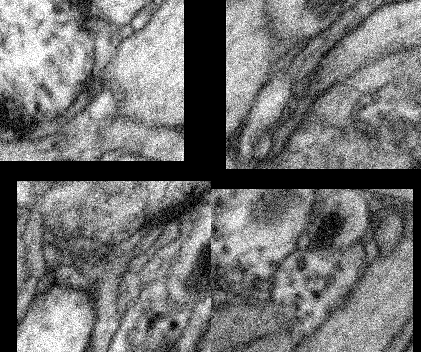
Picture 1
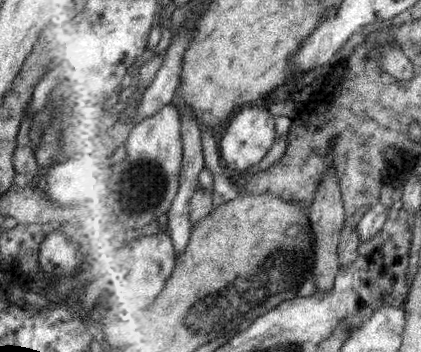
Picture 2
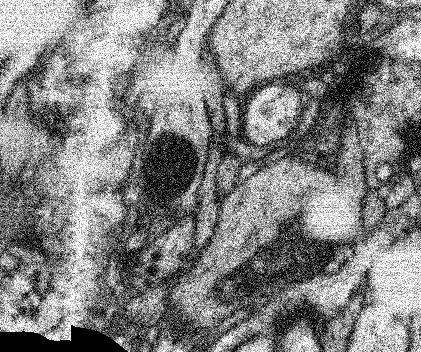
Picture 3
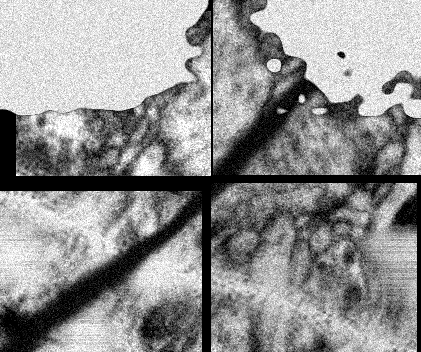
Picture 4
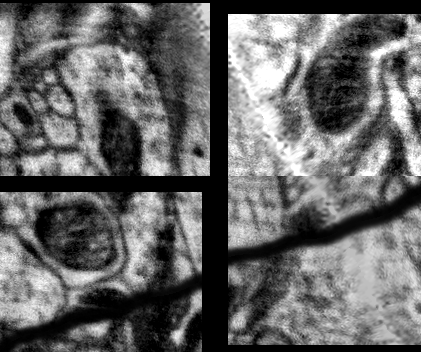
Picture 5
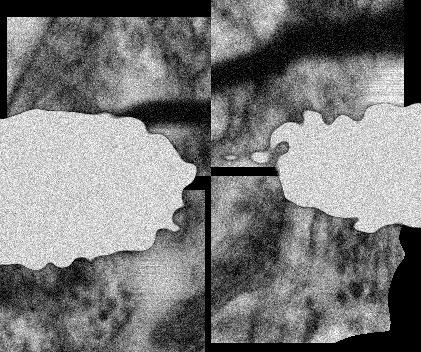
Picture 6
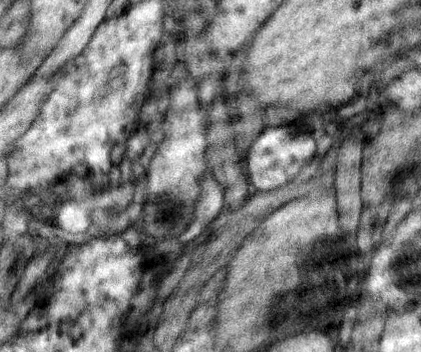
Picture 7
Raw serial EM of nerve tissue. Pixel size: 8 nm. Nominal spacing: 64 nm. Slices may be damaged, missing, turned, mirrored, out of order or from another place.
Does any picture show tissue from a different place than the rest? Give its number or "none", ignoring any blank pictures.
5

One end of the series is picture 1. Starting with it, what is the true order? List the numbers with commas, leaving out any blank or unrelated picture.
1, 4, 6, 2, 3, 7

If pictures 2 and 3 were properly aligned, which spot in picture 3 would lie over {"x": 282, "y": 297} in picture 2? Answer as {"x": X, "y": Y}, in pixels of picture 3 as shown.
{"x": 304, "y": 271}

